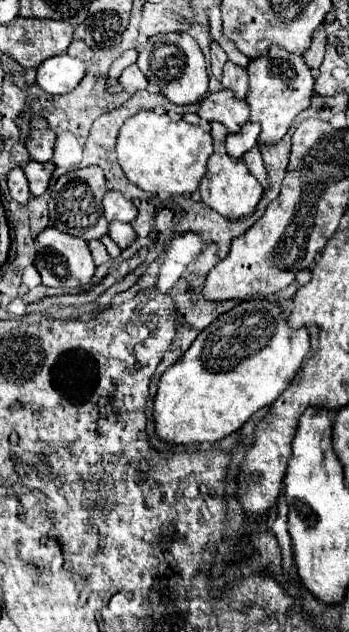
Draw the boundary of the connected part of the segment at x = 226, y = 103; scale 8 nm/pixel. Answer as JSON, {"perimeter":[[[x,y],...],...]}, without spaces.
{"perimeter":[[[227,89],[207,95],[199,105],[199,117],[203,121],[219,121],[229,133],[237,133],[249,121],[249,111],[247,101],[235,99]]]}

